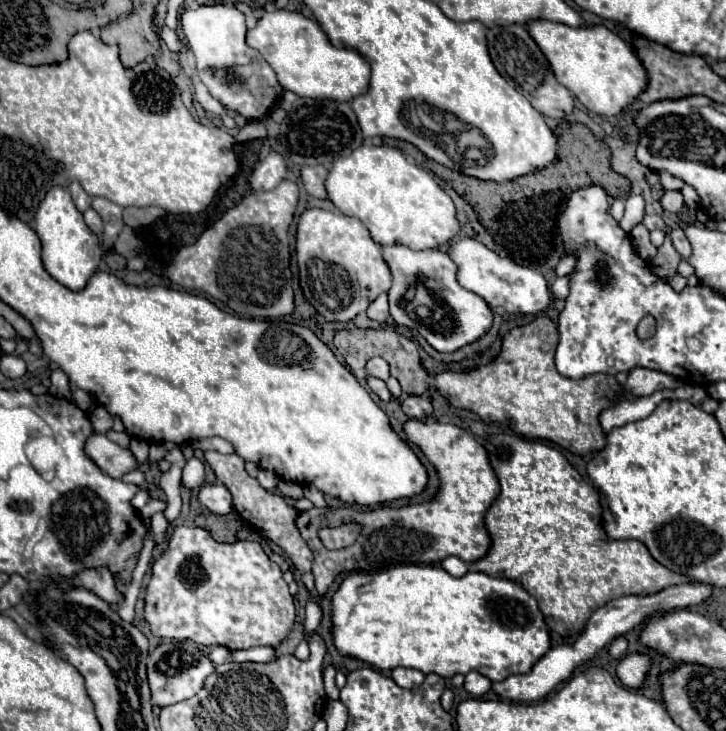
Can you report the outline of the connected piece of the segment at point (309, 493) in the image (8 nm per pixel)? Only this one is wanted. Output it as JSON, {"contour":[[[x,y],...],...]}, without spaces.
{"contour":[[[309,484],[303,487],[304,496],[309,499],[315,507],[328,507],[324,494],[314,485]]]}

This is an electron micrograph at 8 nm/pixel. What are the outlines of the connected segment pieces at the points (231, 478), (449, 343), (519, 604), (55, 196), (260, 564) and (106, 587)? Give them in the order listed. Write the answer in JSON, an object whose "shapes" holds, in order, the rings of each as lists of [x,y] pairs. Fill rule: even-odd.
{"shapes":[[[[205,451],[205,459],[211,465],[211,469],[215,471],[217,481],[221,481],[229,489],[229,493],[233,495],[233,511],[239,515],[239,519],[243,523],[251,525],[253,529],[257,529],[263,537],[271,539],[275,545],[279,545],[301,573],[309,573],[311,563],[313,563],[313,555],[311,555],[309,547],[305,545],[303,537],[299,535],[299,531],[295,527],[297,511],[281,495],[265,491],[263,487],[259,487],[257,479],[247,475],[245,461],[237,453],[223,455],[223,453],[217,453],[217,451]]],[[[385,245],[383,247],[383,259],[387,261],[389,269],[391,269],[391,275],[393,275],[393,285],[389,289],[389,311],[391,311],[391,317],[397,325],[405,325],[405,327],[415,327],[415,329],[423,329],[423,337],[429,341],[431,347],[435,347],[437,351],[455,351],[459,347],[463,347],[465,343],[471,343],[475,341],[477,337],[481,337],[489,327],[491,327],[491,321],[493,321],[493,315],[491,315],[491,309],[489,305],[475,293],[463,289],[457,279],[455,279],[455,263],[451,263],[449,255],[441,249],[425,249],[425,251],[413,251],[405,245]],[[415,281],[421,281],[429,291],[431,295],[443,303],[445,307],[451,309],[453,313],[453,329],[449,333],[435,333],[427,327],[423,327],[419,321],[411,319],[405,309],[401,309],[399,301],[403,299],[405,291],[409,289],[409,285],[413,285]]],[[[397,565],[397,567],[391,567],[391,569],[379,571],[375,575],[365,573],[365,571],[349,573],[331,597],[331,623],[333,623],[331,639],[333,639],[333,645],[339,651],[339,655],[361,659],[361,661],[365,661],[365,663],[369,663],[369,665],[373,665],[381,671],[395,669],[395,667],[411,667],[411,669],[423,671],[425,675],[427,673],[437,673],[445,679],[451,679],[457,673],[467,675],[469,671],[479,671],[489,681],[497,683],[497,681],[507,679],[509,675],[519,675],[519,673],[531,671],[533,663],[537,659],[541,659],[547,653],[547,649],[551,647],[551,639],[549,639],[547,625],[543,621],[543,613],[539,611],[537,601],[519,583],[509,581],[509,579],[495,579],[495,577],[485,575],[485,573],[473,573],[473,571],[465,573],[463,577],[451,577],[447,571],[443,571],[443,567],[437,567],[437,565]]],[[[51,187],[47,195],[41,199],[39,209],[35,213],[35,233],[41,239],[41,259],[47,273],[57,279],[61,285],[79,291],[85,287],[89,277],[97,271],[101,263],[101,243],[99,237],[85,225],[83,215],[77,211],[69,191],[65,187]]],[[[175,525],[169,541],[167,541],[167,547],[163,549],[161,557],[153,561],[151,565],[151,579],[147,583],[147,591],[145,591],[145,619],[151,627],[151,633],[161,637],[161,639],[171,639],[171,641],[185,641],[185,639],[191,639],[195,641],[197,645],[223,645],[227,649],[249,649],[253,645],[277,645],[281,639],[285,639],[285,635],[289,633],[289,629],[293,627],[293,621],[295,621],[295,603],[293,603],[293,597],[287,589],[287,583],[283,579],[283,573],[279,569],[277,563],[273,563],[267,553],[261,549],[259,543],[255,541],[234,541],[233,543],[217,543],[209,531],[205,531],[203,527],[197,527],[197,525]]],[[[99,567],[99,569],[83,569],[77,573],[79,583],[93,591],[95,595],[99,595],[103,601],[107,603],[121,603],[123,597],[117,593],[115,583],[113,583],[113,573],[107,567]]]]}

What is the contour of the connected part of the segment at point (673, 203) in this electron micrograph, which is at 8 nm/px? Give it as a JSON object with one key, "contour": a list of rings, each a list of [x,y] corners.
{"contour":[[[667,191],[661,199],[661,207],[667,211],[667,213],[679,213],[681,207],[683,207],[683,197],[679,191]]]}

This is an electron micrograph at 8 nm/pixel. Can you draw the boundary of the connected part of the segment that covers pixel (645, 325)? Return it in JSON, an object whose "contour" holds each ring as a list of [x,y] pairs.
{"contour":[[[647,315],[637,325],[637,337],[639,339],[649,339],[653,333],[655,333],[655,319],[651,315]]]}

